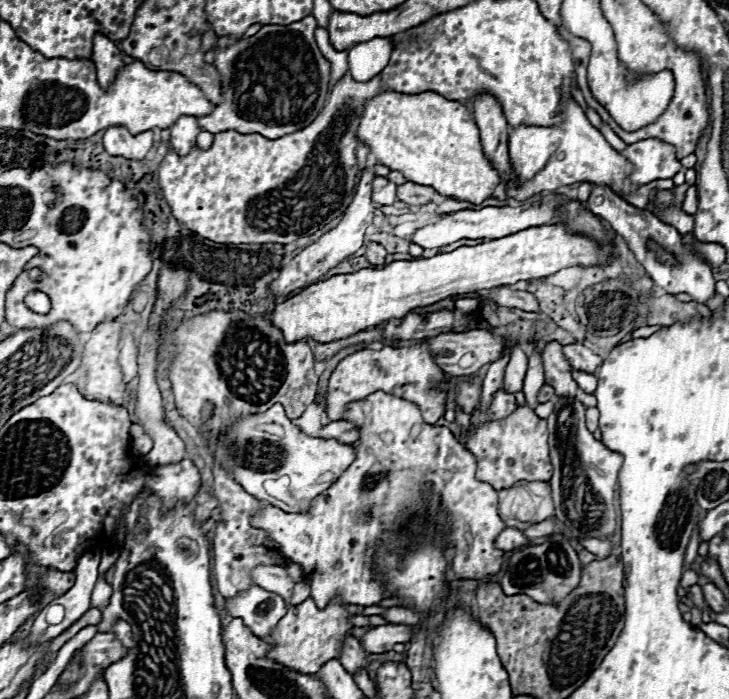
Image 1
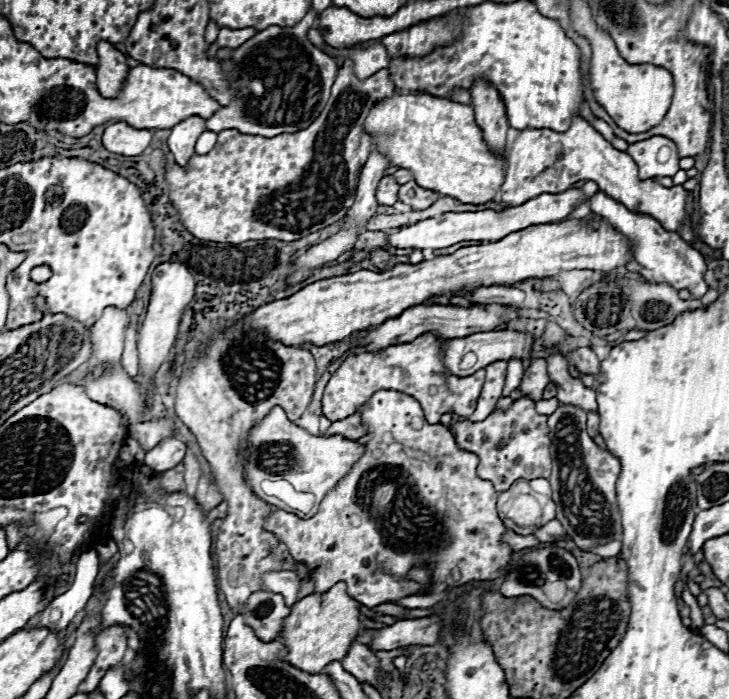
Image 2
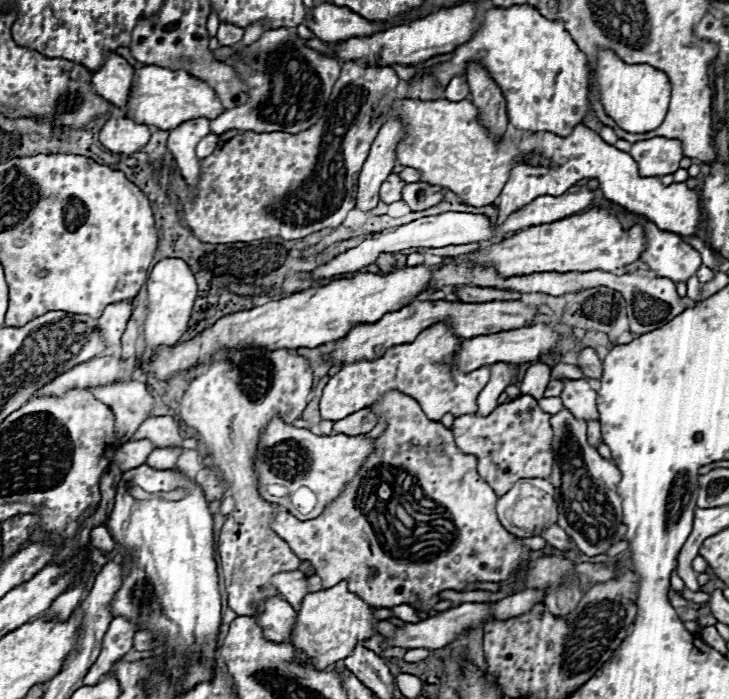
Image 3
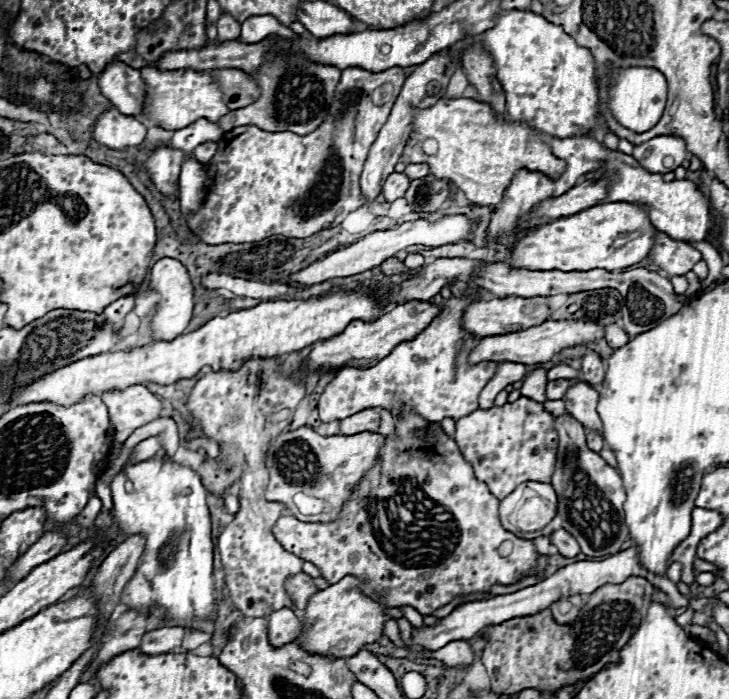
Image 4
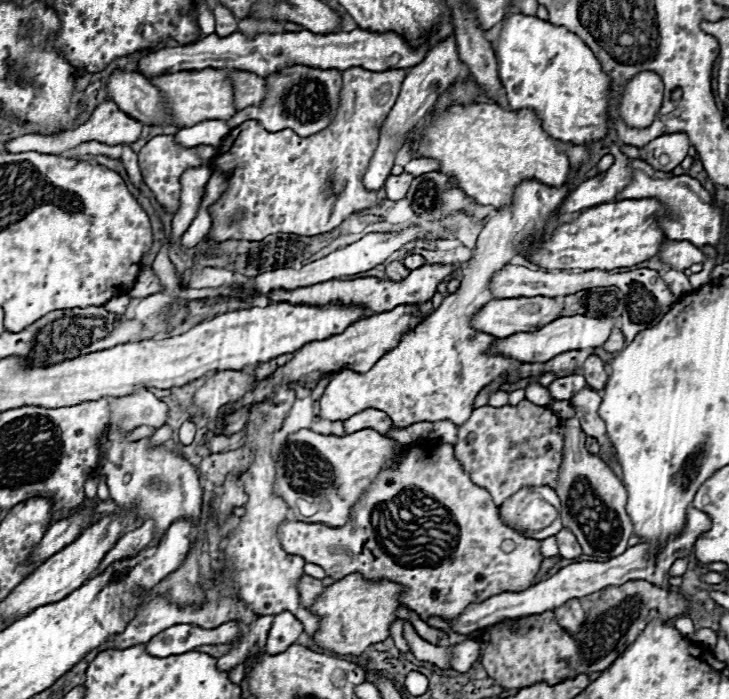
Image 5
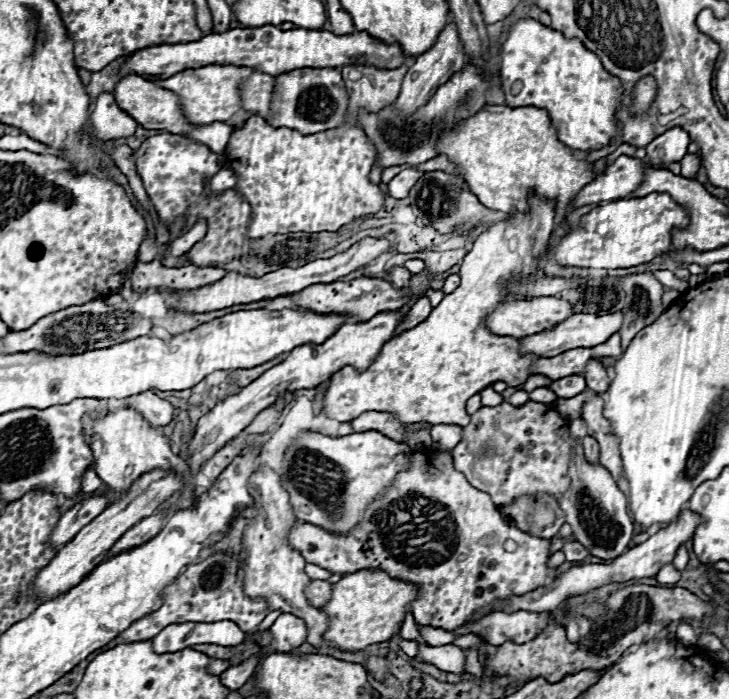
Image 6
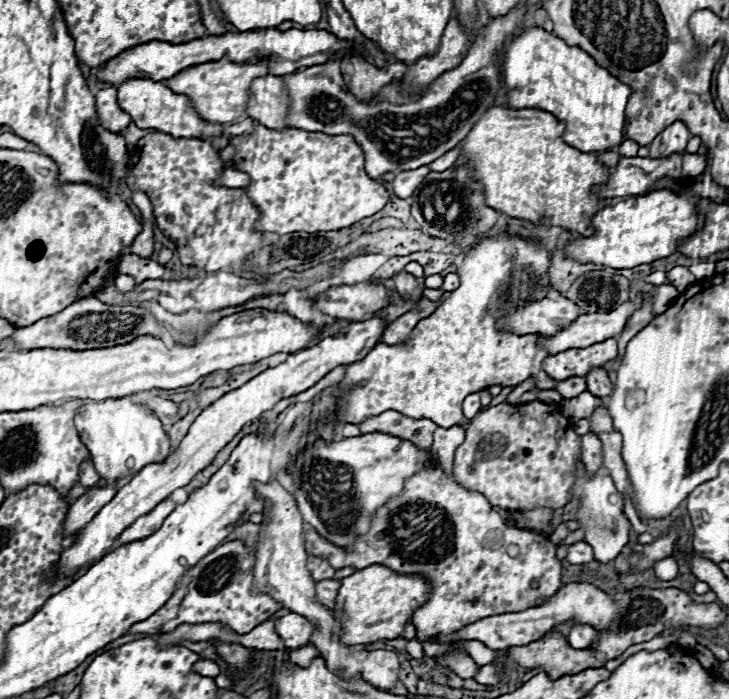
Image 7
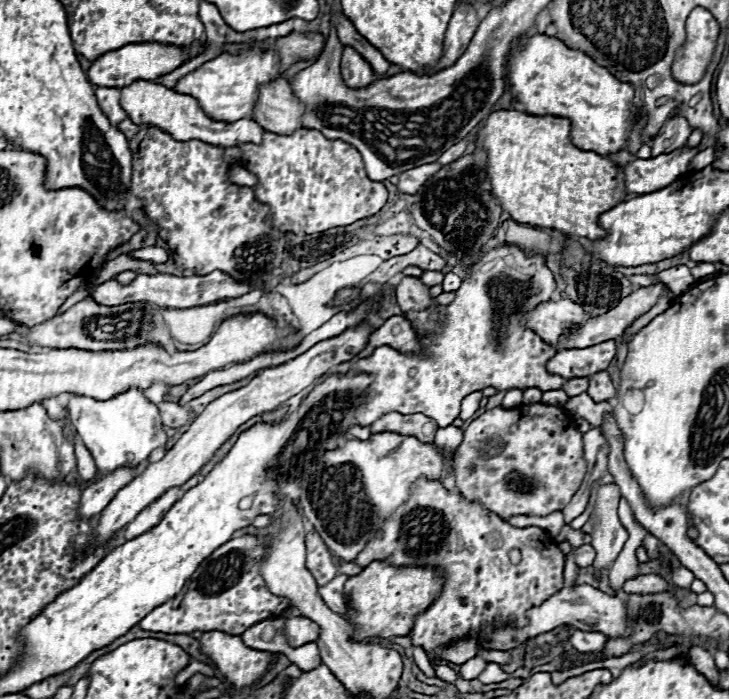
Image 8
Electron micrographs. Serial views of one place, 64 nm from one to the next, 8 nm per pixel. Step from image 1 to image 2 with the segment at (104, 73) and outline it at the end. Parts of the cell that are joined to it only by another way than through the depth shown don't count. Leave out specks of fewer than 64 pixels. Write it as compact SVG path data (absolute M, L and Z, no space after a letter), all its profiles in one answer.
M102 40L96 46L96 50L98 50L98 60L100 60L96 66L98 90L106 98L116 98L126 80L126 74L128 74L126 56L122 52L118 52L106 40Z

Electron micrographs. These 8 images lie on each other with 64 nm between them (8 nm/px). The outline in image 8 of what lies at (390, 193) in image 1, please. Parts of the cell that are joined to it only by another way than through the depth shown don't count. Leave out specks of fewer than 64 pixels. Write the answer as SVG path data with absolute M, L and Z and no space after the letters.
M436 162L432 164L422 164L422 166L416 166L408 172L402 172L398 176L398 184L396 188L402 192L402 194L416 194L420 190L420 186L440 170L440 166Z

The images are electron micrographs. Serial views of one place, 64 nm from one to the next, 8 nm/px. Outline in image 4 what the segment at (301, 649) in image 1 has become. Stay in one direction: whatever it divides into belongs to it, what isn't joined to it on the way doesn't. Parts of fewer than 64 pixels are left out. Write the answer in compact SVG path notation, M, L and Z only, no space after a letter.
M344 576L340 582L318 590L304 608L302 618L302 638L298 640L306 652L332 656L332 658L346 658L354 656L360 648L370 642L376 642L382 636L384 622L390 620L384 610L386 606L368 598L358 588L358 580L352 576Z

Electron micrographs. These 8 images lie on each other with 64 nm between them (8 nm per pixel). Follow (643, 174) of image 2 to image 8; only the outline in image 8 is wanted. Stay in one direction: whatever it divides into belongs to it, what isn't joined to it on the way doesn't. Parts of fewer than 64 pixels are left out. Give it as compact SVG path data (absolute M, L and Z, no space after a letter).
M682 116L670 118L652 140L652 156L664 154L664 152L674 152L676 148L684 148L690 132L692 132L692 128L686 122L686 118L682 118Z

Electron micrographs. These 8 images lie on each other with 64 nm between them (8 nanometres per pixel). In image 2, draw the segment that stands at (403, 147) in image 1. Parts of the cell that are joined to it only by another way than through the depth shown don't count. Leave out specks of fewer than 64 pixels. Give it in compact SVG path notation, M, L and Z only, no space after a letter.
M394 94L372 106L364 122L364 132L372 136L376 150L388 156L390 166L410 170L416 184L436 190L442 196L452 196L464 204L486 204L504 184L506 158L500 158L486 148L482 130L474 122L474 110L468 104L458 104L432 94Z

